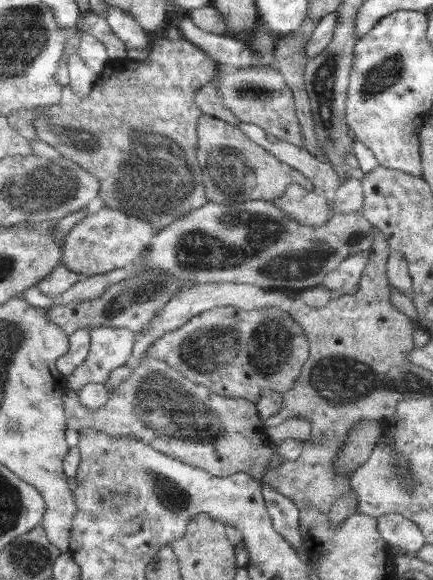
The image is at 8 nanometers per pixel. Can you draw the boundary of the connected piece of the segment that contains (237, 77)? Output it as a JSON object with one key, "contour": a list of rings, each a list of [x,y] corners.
{"contour":[[[271,66],[237,70],[222,68],[221,73],[218,73],[213,82],[217,86],[217,93],[221,95],[221,103],[231,113],[235,113],[241,122],[261,127],[268,137],[273,137],[275,140],[300,147],[304,146],[301,126],[297,120],[294,96],[279,71]]]}

